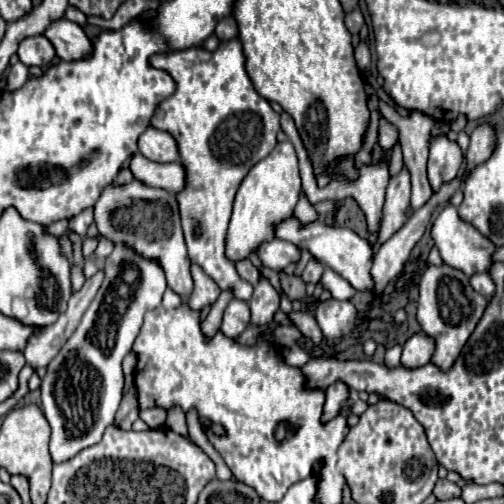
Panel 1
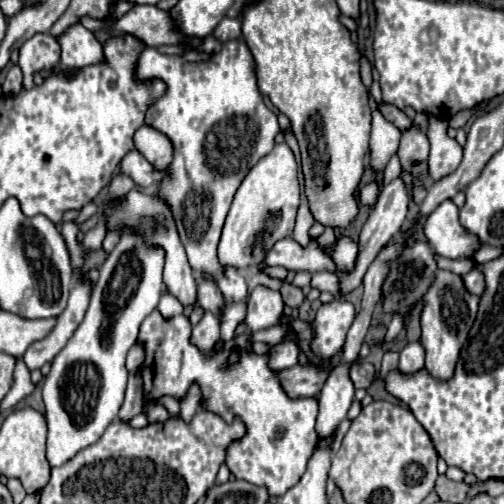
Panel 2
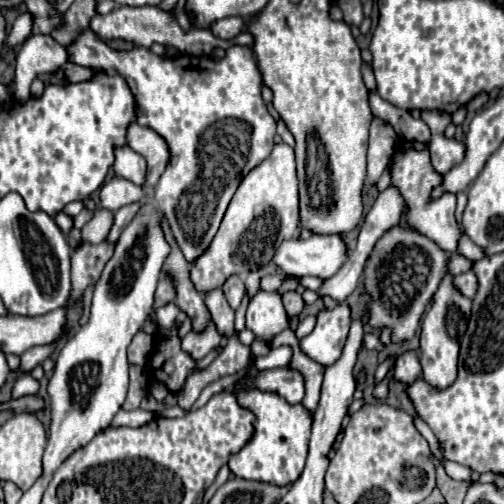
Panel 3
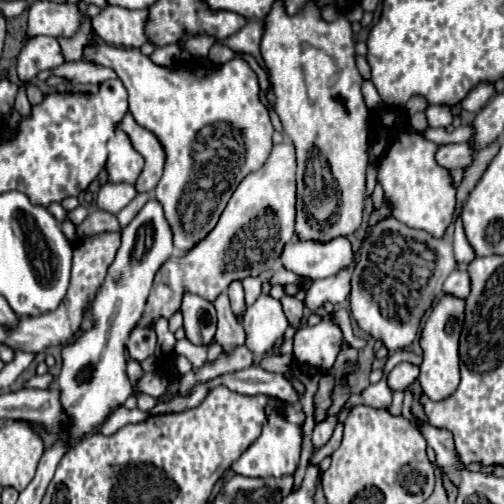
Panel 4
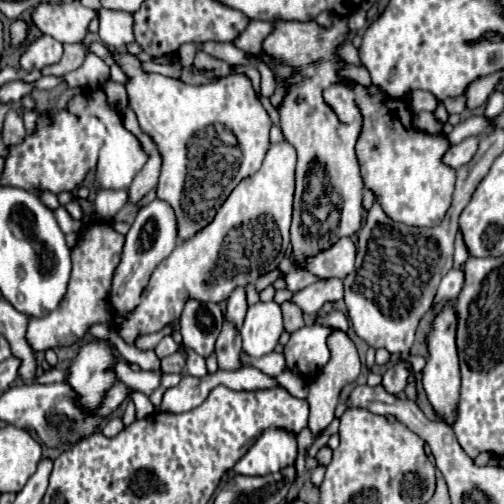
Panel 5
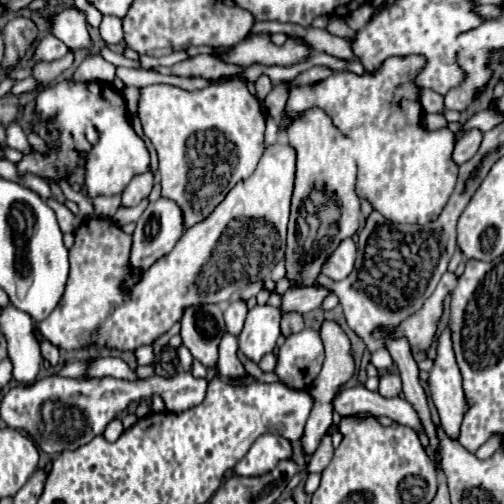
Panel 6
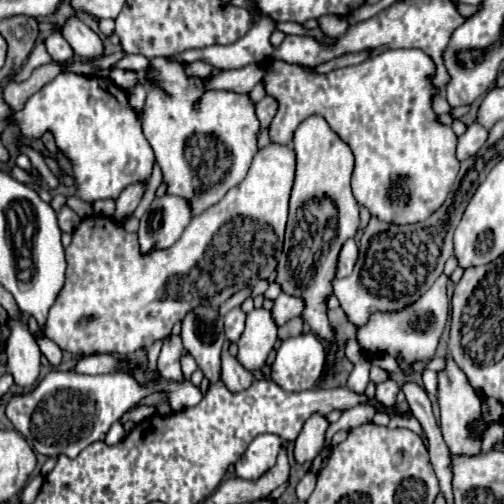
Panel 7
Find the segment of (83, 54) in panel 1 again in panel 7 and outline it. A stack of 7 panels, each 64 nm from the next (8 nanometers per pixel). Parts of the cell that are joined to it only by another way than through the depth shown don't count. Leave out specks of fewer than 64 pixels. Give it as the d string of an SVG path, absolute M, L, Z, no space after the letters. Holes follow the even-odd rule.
M160 88L148 92L142 108L144 136L164 172L168 194L184 196L192 204L192 212L200 214L244 180L252 156L258 152L256 134L260 124L248 94L208 90L186 120L176 118L168 106L168 96L164 96Z

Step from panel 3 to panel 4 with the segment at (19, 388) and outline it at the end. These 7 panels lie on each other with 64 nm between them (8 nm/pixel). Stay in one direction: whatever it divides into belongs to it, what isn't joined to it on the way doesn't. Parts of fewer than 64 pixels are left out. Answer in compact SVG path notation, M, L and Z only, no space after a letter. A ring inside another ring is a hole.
M50 372L42 374L42 376L34 376L32 380L28 380L26 388L48 388L54 382L54 376Z

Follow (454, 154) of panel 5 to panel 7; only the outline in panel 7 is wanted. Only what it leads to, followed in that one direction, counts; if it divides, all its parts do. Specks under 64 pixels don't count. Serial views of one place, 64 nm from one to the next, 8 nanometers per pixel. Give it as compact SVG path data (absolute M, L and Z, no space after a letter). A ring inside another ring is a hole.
M476 122L472 126L468 126L468 130L458 138L458 152L456 152L458 160L466 160L466 158L474 156L482 148L486 138L488 138L488 130L484 126L480 126Z

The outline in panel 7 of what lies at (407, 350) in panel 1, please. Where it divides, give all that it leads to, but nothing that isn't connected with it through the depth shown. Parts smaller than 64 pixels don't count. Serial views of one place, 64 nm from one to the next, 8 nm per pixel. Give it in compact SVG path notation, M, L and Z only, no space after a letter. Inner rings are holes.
M386 380L386 382L378 384L378 386L376 386L376 402L384 404L386 408L394 406L394 404L396 404L396 394L398 394L398 390L400 390L400 388L396 386L394 380Z

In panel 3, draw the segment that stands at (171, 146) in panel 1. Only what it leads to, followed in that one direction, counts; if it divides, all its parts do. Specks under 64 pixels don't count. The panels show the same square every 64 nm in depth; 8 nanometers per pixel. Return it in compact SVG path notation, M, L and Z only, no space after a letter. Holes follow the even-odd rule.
M132 122L126 128L126 140L134 152L138 152L146 158L148 172L146 172L144 188L152 188L160 180L160 176L162 176L162 172L170 160L170 152L168 152L164 138L158 136L154 130Z

